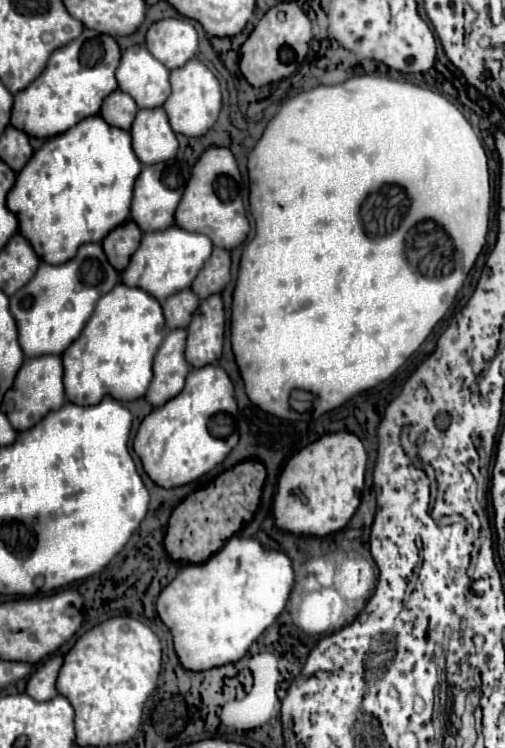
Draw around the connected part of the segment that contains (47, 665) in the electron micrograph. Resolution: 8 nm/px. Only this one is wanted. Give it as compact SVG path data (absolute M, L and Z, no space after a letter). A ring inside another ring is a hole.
M52 656L40 668L36 668L28 680L28 696L40 702L52 700L56 696L54 682L60 672L60 666L62 666L62 656ZM52 688L54 688L54 696L52 696Z

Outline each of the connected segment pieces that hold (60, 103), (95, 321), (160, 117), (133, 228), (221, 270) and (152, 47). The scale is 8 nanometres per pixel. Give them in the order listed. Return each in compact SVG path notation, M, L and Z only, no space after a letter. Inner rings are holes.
M84 28L84 32L76 40L72 40L66 46L52 52L44 72L28 88L14 94L14 108L12 108L10 124L14 128L20 128L22 132L26 132L28 136L50 138L50 136L66 132L68 128L72 128L80 120L98 114L98 110L102 106L102 100L118 88L116 78L114 78L118 62L120 62L120 48L118 48L116 40L112 36L106 36L106 34L100 34L96 30Z
M118 282L108 294L104 294L98 300L96 310L90 316L88 324L84 326L80 338L74 340L62 354L66 398L72 404L80 404L80 406L98 404L104 396L116 398L120 402L142 398L152 380L152 360L154 360L166 332L168 330L166 330L164 314L162 314L162 306L158 304L158 300L152 294L144 292L142 288L130 288L122 282Z
M164 108L138 110L130 128L132 148L142 164L158 164L160 160L172 160L178 152L176 134L170 128Z
M126 220L124 224L120 224L120 228L114 228L104 238L102 248L108 256L108 262L116 268L116 272L122 272L128 266L132 252L140 244L140 236L142 236L140 228L132 220Z
M214 248L212 256L206 260L196 280L192 282L192 292L200 298L208 298L212 294L222 292L222 288L230 282L230 252L222 248Z
M164 18L146 32L146 46L166 68L184 66L198 50L198 34L188 18Z

